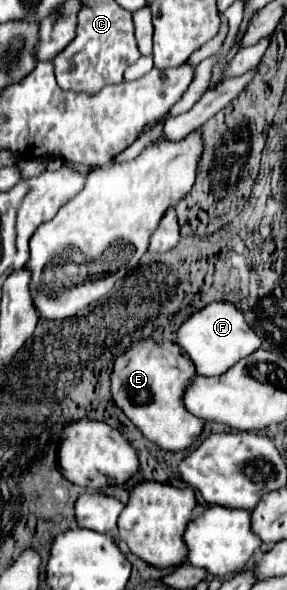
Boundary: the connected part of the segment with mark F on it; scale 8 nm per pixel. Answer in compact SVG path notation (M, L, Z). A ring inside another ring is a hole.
M212 302L188 316L176 332L176 344L188 354L196 366L196 372L202 376L218 376L240 358L260 348L258 336L250 330L244 316L230 302Z

